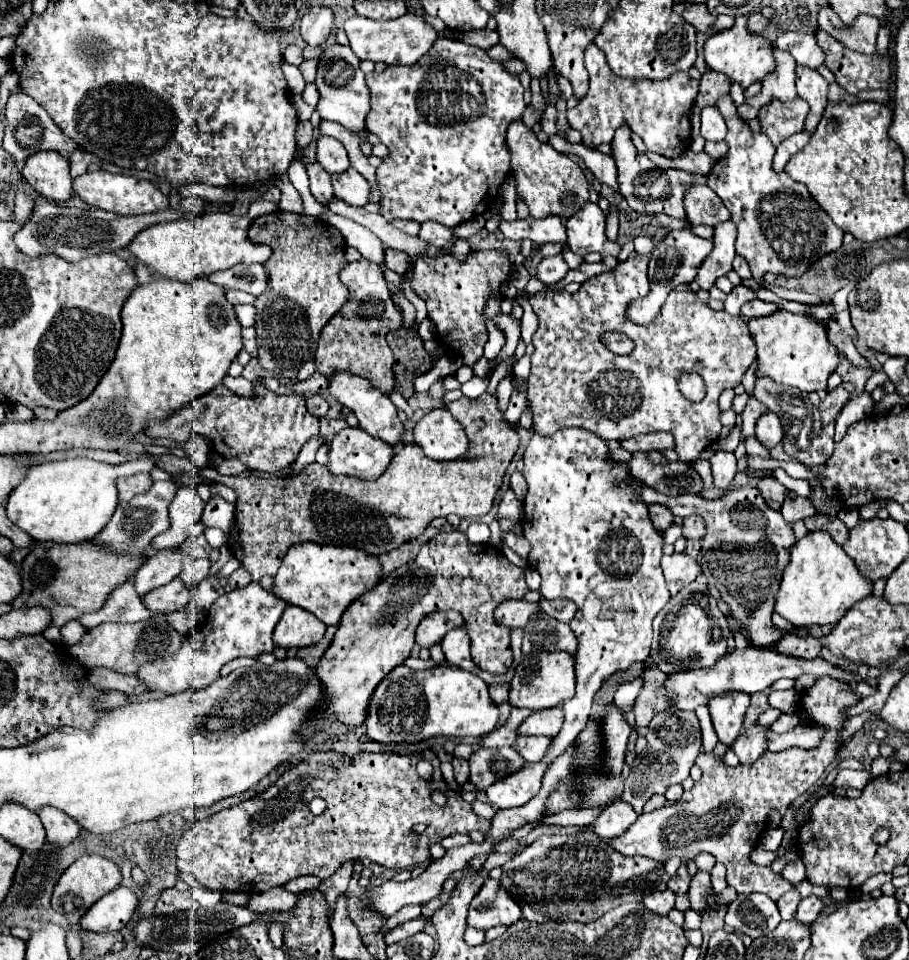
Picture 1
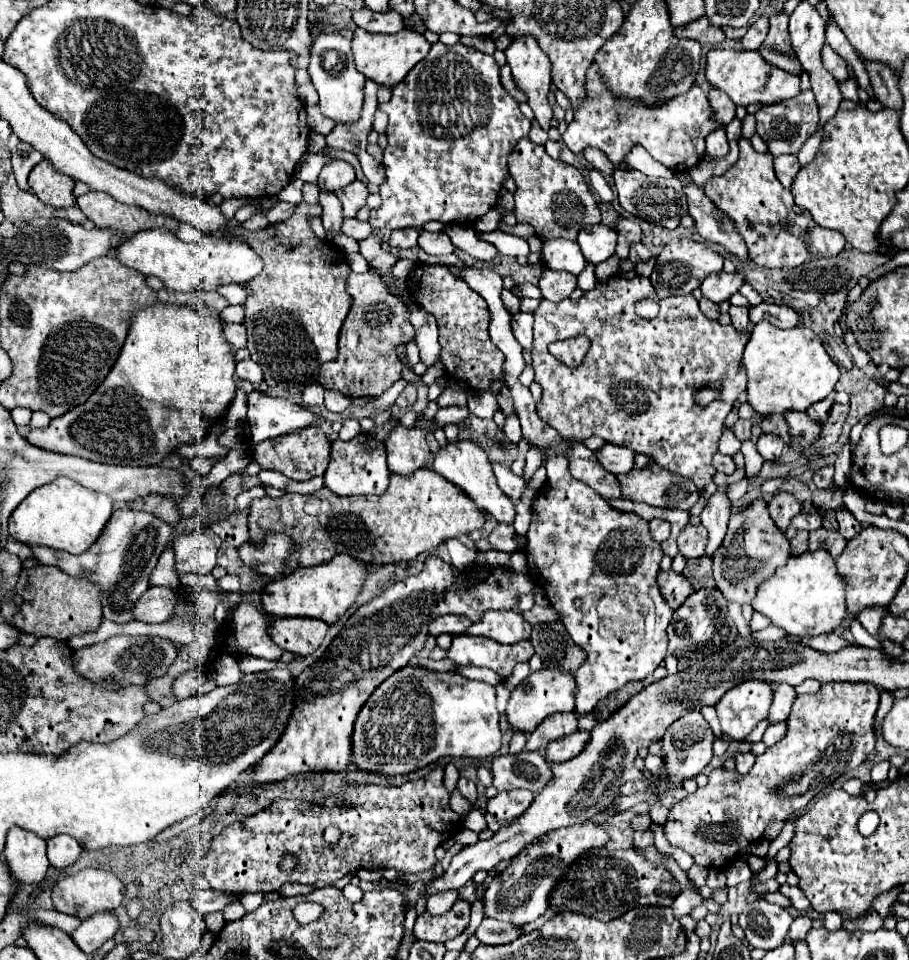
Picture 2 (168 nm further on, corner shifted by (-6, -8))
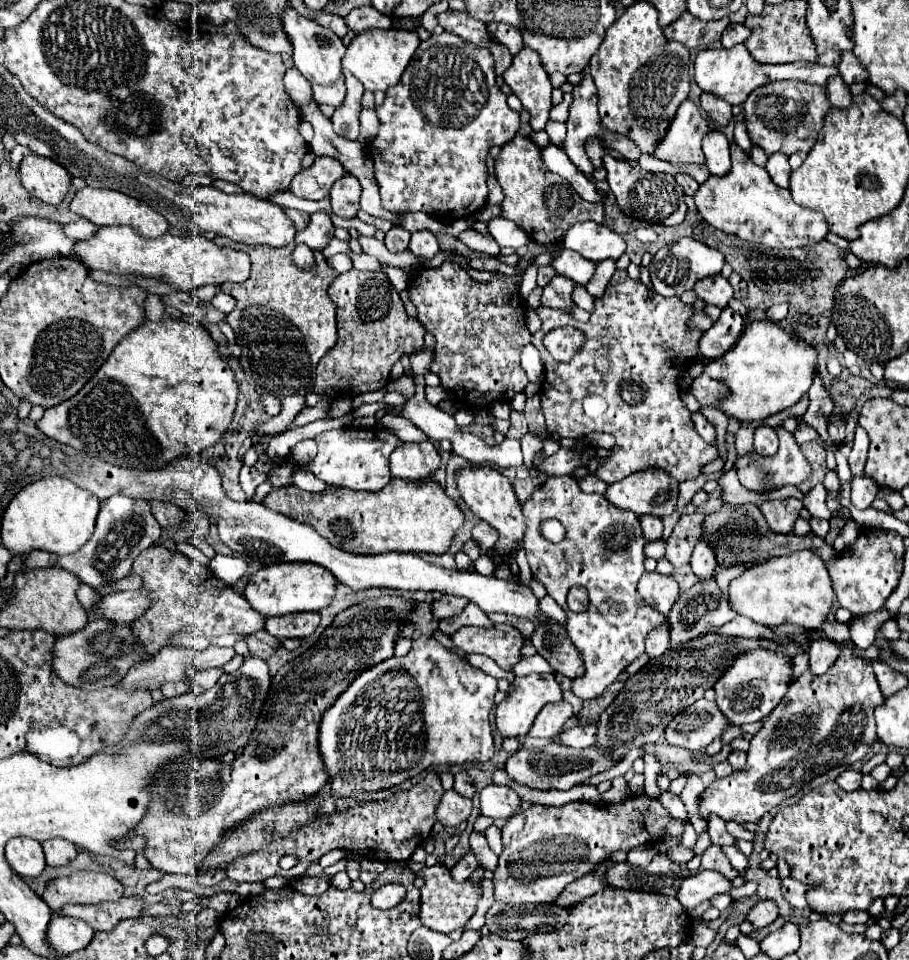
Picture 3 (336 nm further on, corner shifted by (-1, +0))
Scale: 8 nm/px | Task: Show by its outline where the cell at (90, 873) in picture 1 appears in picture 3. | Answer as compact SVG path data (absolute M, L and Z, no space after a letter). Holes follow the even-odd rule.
M75 871L67 877L59 877L47 883L43 901L59 911L65 903L103 903L123 897L123 885L99 871Z

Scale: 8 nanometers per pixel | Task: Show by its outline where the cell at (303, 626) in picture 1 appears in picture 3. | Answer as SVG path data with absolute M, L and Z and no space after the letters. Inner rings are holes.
M291 613L281 617L267 617L265 619L265 631L279 639L305 639L315 633L319 625L321 615L319 613Z

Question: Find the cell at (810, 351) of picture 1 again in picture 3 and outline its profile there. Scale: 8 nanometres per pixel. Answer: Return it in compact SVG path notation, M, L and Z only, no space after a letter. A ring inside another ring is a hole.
M771 319L753 321L731 351L705 365L705 373L713 379L723 379L731 387L731 397L717 405L719 411L739 421L763 421L795 405L809 391L817 375L817 349Z

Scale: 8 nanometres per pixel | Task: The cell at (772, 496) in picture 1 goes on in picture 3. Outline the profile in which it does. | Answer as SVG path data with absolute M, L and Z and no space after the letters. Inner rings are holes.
M795 497L779 499L779 501L765 501L761 507L761 513L765 515L769 527L775 533L791 533L793 523L799 517L799 511L803 509L803 503Z

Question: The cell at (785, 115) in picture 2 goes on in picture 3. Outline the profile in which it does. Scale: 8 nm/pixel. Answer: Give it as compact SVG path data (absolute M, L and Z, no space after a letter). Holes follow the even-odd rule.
M777 81L775 85L755 89L743 103L743 109L747 133L753 143L763 147L767 155L775 151L791 155L795 151L811 151L823 127L823 117L831 109L831 105L821 85L809 85L801 81Z

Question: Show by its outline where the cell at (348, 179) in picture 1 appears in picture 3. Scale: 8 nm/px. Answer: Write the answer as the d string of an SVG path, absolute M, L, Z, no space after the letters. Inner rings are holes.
M343 175L331 187L331 207L339 217L355 217L359 211L361 185L353 175Z

